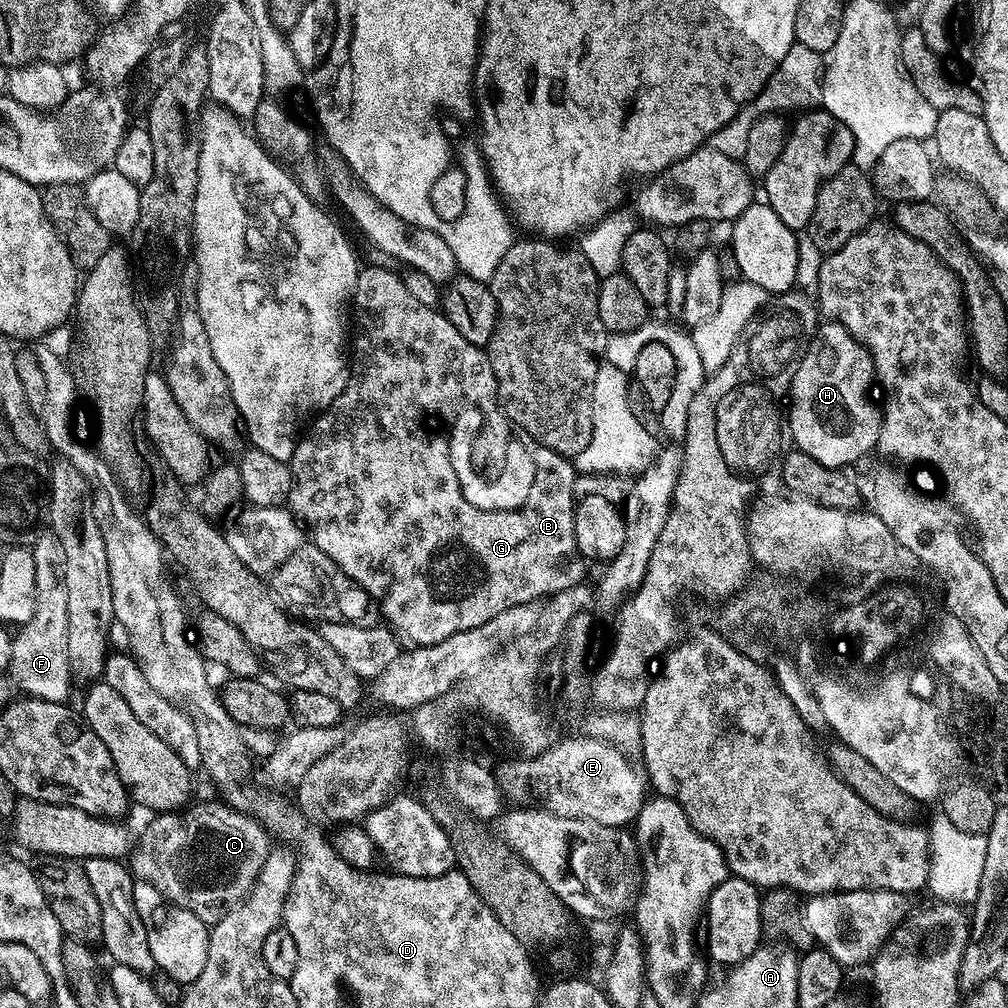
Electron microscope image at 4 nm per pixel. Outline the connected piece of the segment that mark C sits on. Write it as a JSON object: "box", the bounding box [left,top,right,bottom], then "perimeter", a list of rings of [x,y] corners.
{"box":[130,802,270,926],"perimeter":[[[223,802],[200,804],[197,808],[191,808],[183,814],[174,811],[151,817],[153,820],[145,826],[140,841],[137,844],[135,841],[131,849],[130,871],[136,880],[150,882],[150,886],[154,886],[154,890],[163,894],[170,903],[190,910],[190,914],[211,926],[239,904],[255,886],[258,874],[270,854],[270,837],[257,820],[236,812]]]}

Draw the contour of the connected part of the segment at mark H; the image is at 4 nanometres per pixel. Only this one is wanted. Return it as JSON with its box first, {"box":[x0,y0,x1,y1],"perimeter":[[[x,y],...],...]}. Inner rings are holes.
{"box":[786,322,882,468],"perimeter":[[[824,322],[815,329],[814,335],[808,345],[808,352],[802,358],[802,366],[798,366],[798,374],[794,376],[792,383],[792,391],[790,393],[790,403],[786,408],[786,428],[790,433],[790,440],[792,440],[799,451],[810,454],[810,458],[814,458],[818,462],[822,462],[822,466],[830,466],[831,468],[848,468],[852,466],[855,460],[860,460],[868,451],[873,451],[876,448],[876,443],[880,437],[880,417],[882,415],[881,409],[876,408],[868,401],[868,387],[873,387],[874,373],[872,370],[872,359],[867,350],[861,346],[854,337],[846,330],[846,326],[837,324],[835,322]]]}

